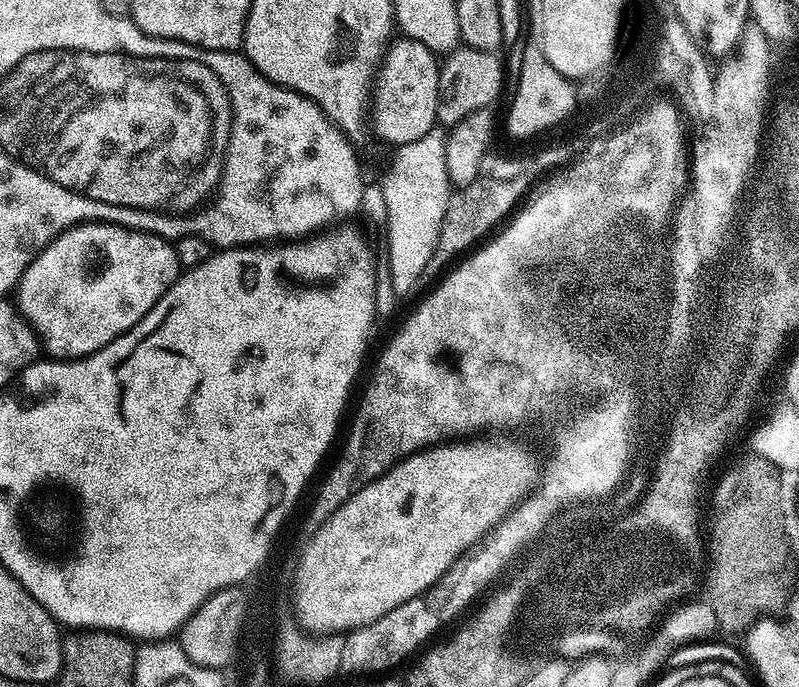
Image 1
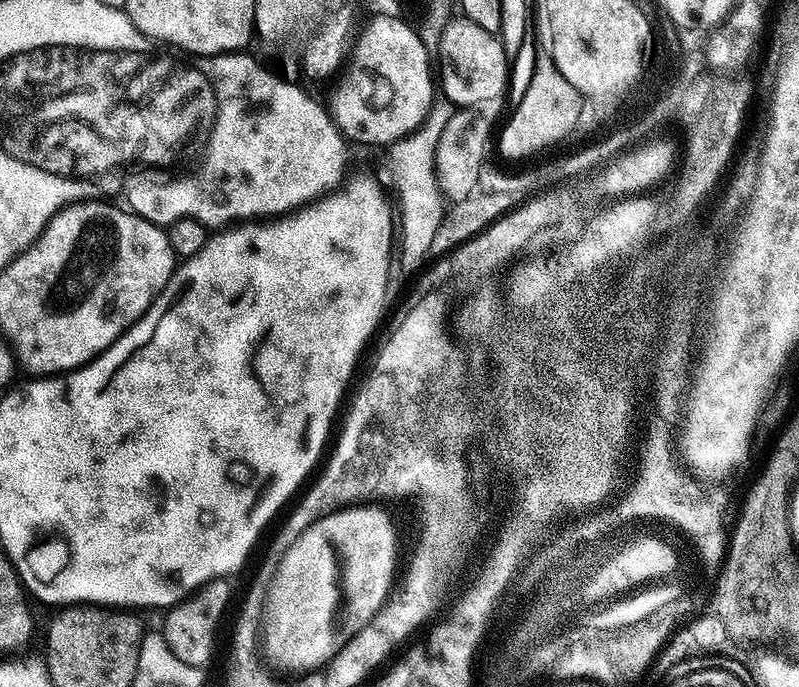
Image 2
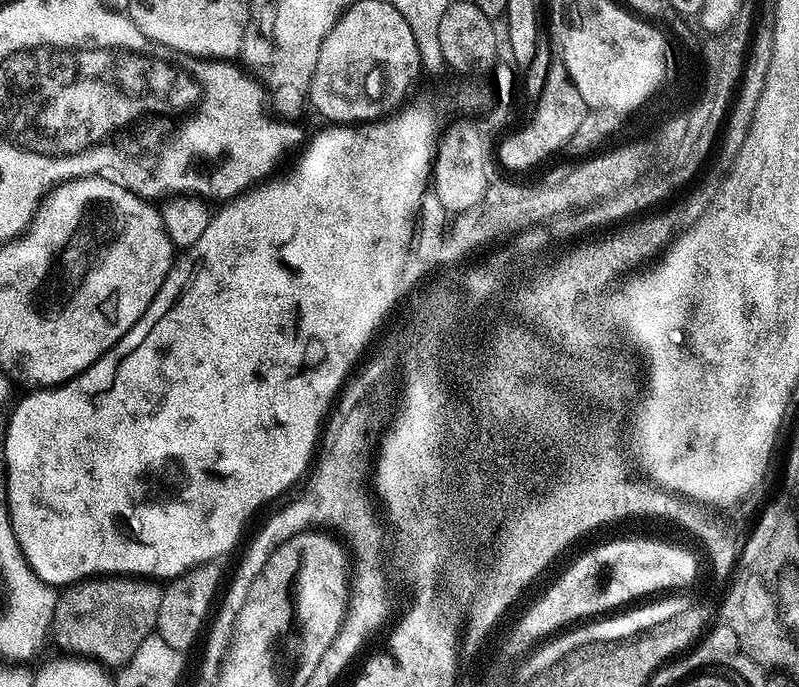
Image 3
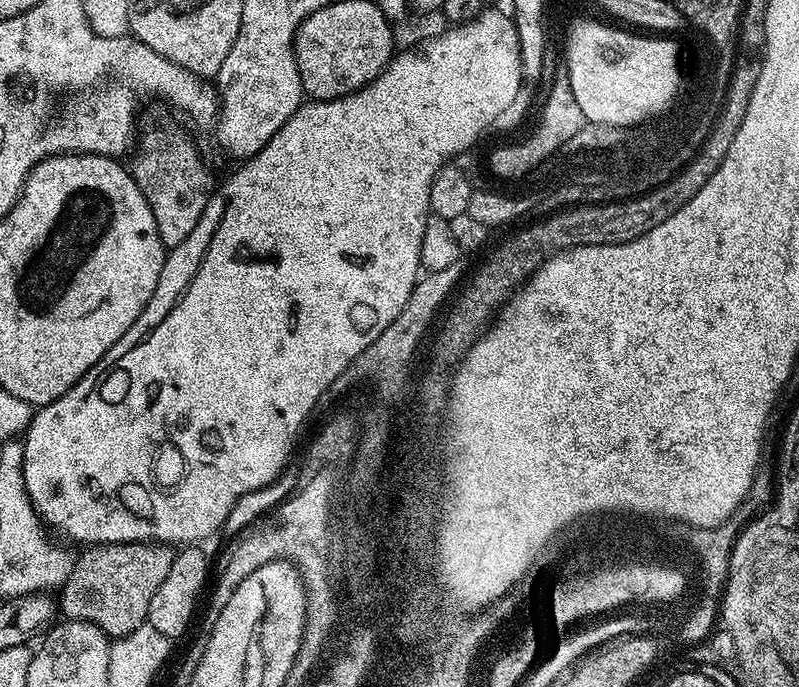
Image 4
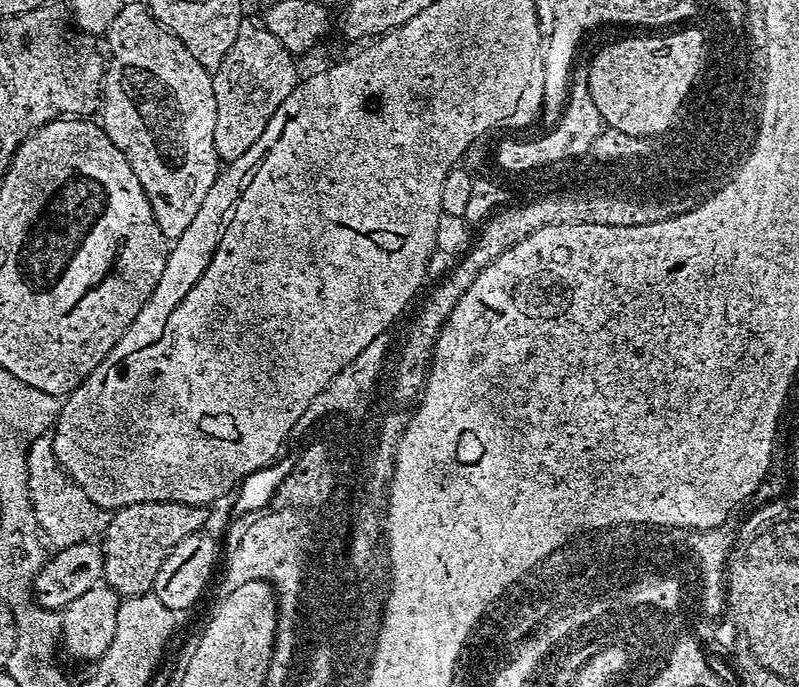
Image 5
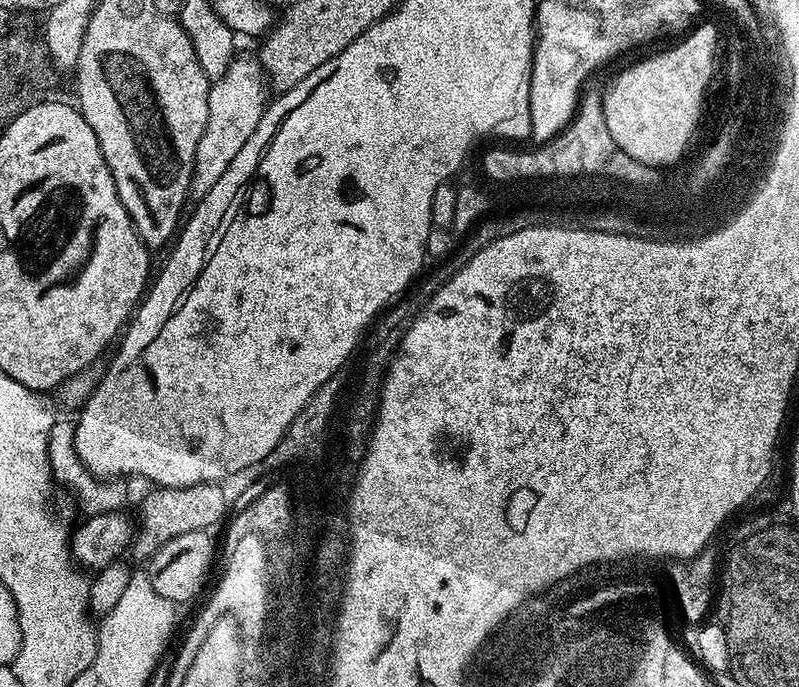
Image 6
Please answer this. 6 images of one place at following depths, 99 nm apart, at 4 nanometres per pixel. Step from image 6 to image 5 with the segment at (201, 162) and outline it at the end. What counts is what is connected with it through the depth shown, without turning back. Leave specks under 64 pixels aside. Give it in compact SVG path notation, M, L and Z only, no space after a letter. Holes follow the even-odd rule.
M241 23L230 54L222 58L222 66L212 73L218 110L218 118L214 118L214 150L221 162L242 158L258 142L262 130L266 130L266 122L274 118L274 110L290 98L298 83L296 64L292 60L295 60L293 53L287 52L282 42L259 23Z

